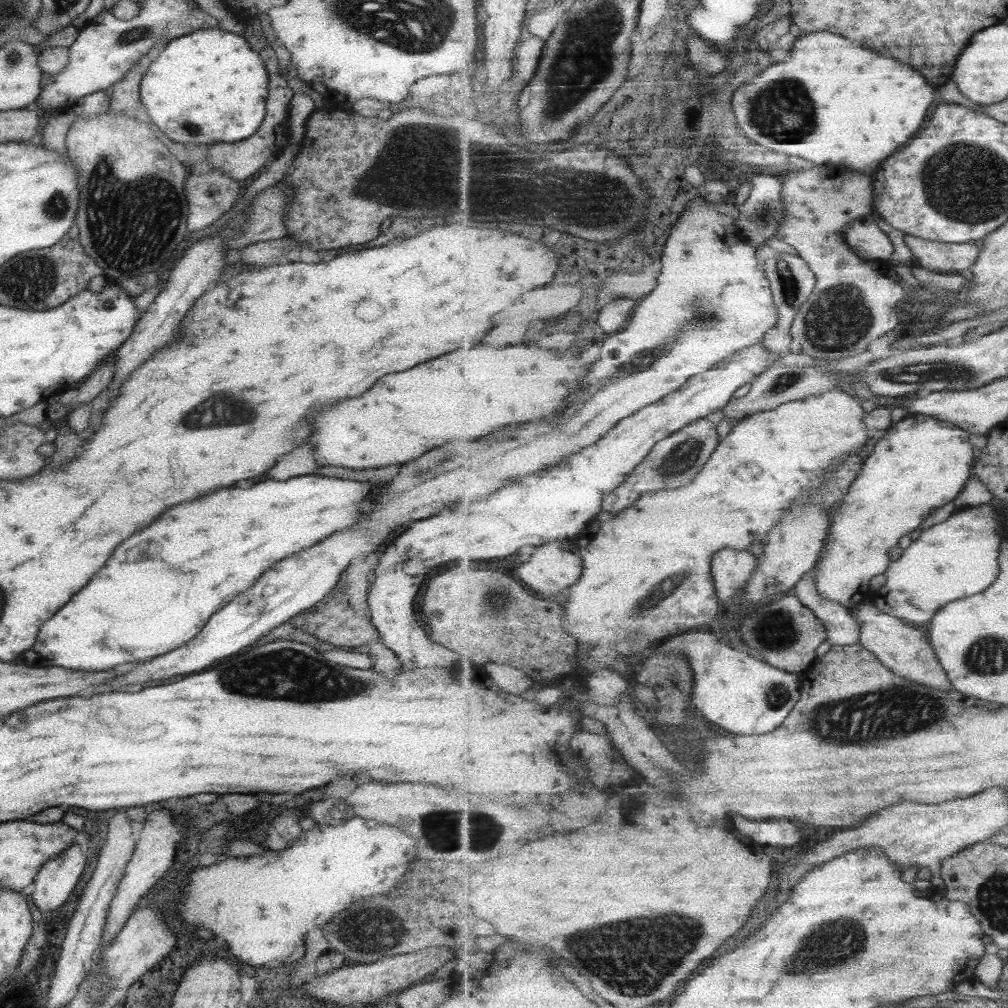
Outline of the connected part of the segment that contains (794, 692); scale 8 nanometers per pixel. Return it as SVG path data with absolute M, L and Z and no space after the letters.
M689 632L677 634L661 642L659 652L671 653L681 651L688 656L691 668L694 672L694 696L693 704L703 716L713 720L715 724L723 726L729 732L735 734L767 734L779 728L779 724L790 716L791 711L798 704L802 696L801 678L791 671L780 669L759 658L755 653L742 652L730 645L723 643L723 639L717 634L703 632Z

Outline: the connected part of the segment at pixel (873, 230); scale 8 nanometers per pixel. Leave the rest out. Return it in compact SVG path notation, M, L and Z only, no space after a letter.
M872 214L854 220L846 230L844 237L853 250L863 260L888 262L894 256L895 245L875 220Z

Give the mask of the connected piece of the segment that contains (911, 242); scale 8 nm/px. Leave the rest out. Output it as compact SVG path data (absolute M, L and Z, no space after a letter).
M907 234L905 242L913 251L920 266L932 271L968 274L980 255L979 248L973 242L937 242Z

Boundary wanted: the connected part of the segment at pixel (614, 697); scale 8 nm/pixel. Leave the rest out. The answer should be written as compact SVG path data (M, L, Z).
M596 670L585 684L590 700L602 705L614 705L623 693L631 690L629 679L612 670Z

